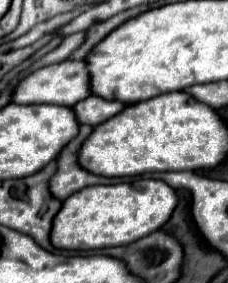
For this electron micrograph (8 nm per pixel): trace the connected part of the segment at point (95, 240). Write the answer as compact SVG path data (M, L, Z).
M135 180L109 186L89 186L69 196L53 218L51 244L59 250L97 250L127 246L159 230L173 214L177 194L161 180Z

